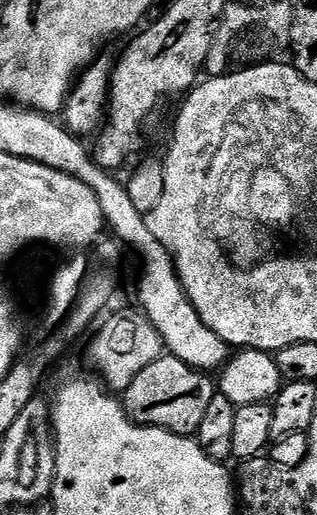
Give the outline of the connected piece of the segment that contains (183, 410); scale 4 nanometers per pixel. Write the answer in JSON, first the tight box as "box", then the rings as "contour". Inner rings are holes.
{"box":[122,354,214,437],"contour":[[[161,354],[122,394],[124,413],[135,422],[147,428],[164,428],[179,436],[195,437],[198,425],[206,415],[214,395],[214,380],[209,373],[191,368],[171,354]]]}

